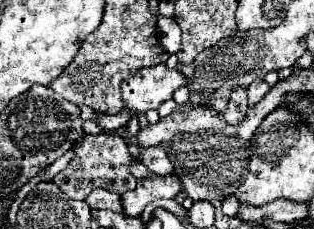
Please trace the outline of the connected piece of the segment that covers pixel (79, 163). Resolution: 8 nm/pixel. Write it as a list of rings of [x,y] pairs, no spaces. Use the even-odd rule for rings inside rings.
[[[115,133],[83,135],[81,141],[75,145],[75,157],[59,175],[53,177],[53,183],[65,195],[79,201],[83,201],[89,195],[89,189],[105,189],[121,195],[129,189],[135,189],[135,183],[137,183],[137,179],[129,173],[129,165],[131,165],[131,155],[123,137]]]

